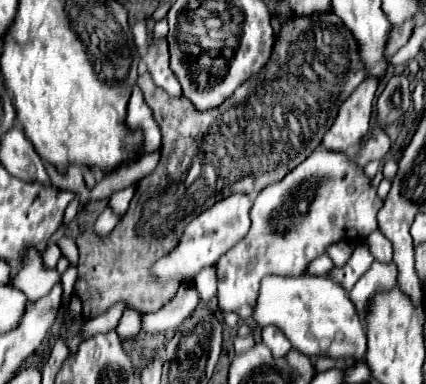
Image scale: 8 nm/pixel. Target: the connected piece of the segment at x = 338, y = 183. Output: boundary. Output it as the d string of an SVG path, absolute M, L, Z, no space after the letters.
M318 146L300 166L286 174L280 182L266 186L254 200L254 224L246 238L238 242L230 252L226 252L218 264L218 306L222 312L236 312L244 322L254 314L260 280L268 274L280 276L302 276L308 270L308 264L326 254L326 248L340 240L362 242L378 228L378 210L382 200L376 194L372 180L362 172L362 168L352 162L348 152L334 152L324 146Z

